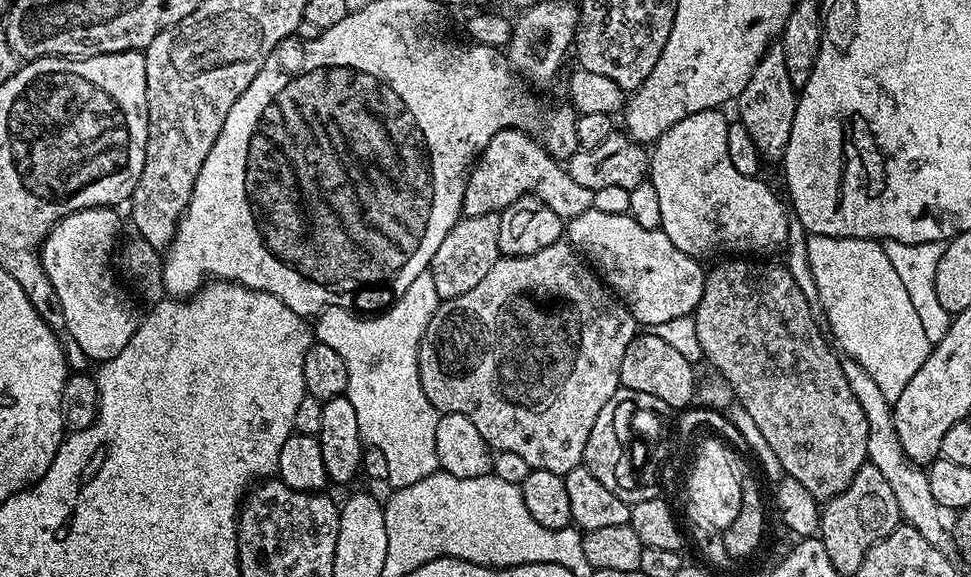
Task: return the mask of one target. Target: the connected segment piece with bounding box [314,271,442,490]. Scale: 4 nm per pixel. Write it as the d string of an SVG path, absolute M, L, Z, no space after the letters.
M426 271L418 274L418 278L410 282L410 286L406 286L406 294L399 296L390 308L379 314L363 316L353 314L346 308L324 308L314 320L315 339L330 346L330 350L335 350L342 362L346 362L346 395L350 406L354 406L354 415L358 417L360 437L367 447L382 450L389 471L386 484L392 490L414 486L414 482L422 482L422 478L434 474L440 468L436 431L441 413L426 398L418 370L420 343L426 334L426 326L430 326L430 318L434 318L440 303L442 301L434 286L431 271Z

